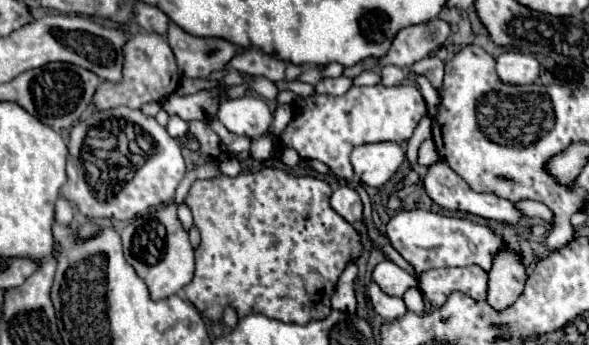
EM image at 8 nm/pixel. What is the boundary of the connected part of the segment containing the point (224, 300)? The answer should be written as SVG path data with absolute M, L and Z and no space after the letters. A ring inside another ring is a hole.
M264 168L256 174L252 172L242 172L236 178L230 176L218 176L212 180L196 180L190 190L188 196L184 198L184 204L192 210L194 216L194 226L200 230L202 242L196 250L196 272L194 272L194 280L184 288L186 298L210 320L220 320L222 318L222 310L226 306L234 306L238 310L238 316L246 316L250 312L258 312L264 314L268 318L276 318L282 322L294 322L294 324L306 324L310 320L318 320L318 318L326 318L330 314L330 296L334 294L334 286L338 282L340 272L344 270L346 262L350 258L360 256L362 252L362 244L360 244L360 236L356 232L356 228L352 228L352 224L348 224L342 216L338 216L332 208L330 208L330 186L324 180L318 178L308 178L308 176L290 176L282 170L274 170L274 168Z

